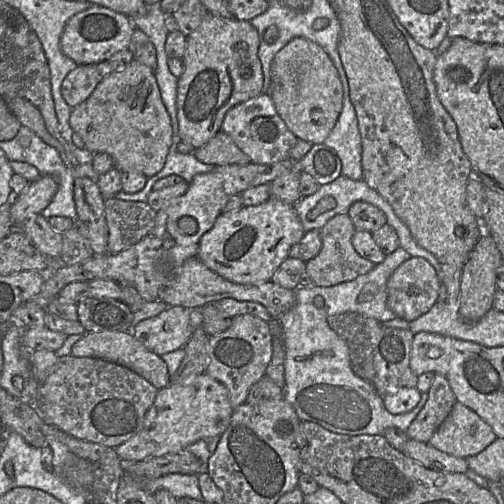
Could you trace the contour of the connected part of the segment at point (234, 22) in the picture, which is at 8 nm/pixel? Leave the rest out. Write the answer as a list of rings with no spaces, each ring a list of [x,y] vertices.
[[[210,12],[187,37],[184,71],[177,83],[178,132],[182,142],[195,150],[220,130],[225,114],[233,106],[263,92],[264,75],[258,57],[258,30],[247,20],[221,18]]]

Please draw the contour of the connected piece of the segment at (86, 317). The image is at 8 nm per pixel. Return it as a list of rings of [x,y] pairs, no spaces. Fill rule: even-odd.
[[[89,296],[76,306],[78,322],[87,332],[119,331],[133,335],[134,313],[121,300]]]

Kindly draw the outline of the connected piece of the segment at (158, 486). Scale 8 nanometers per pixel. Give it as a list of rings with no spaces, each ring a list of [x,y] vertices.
[[[167,474],[157,478],[142,479],[139,485],[150,494],[164,489],[169,491],[177,500],[191,498],[202,500],[197,475]]]

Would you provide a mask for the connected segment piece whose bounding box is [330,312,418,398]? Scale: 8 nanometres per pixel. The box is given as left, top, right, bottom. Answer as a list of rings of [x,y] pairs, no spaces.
[[[357,312],[333,316],[330,327],[346,341],[354,373],[371,383],[382,398],[395,394],[401,388],[416,387],[418,378],[410,367],[413,340],[410,327],[409,329],[393,327]]]

